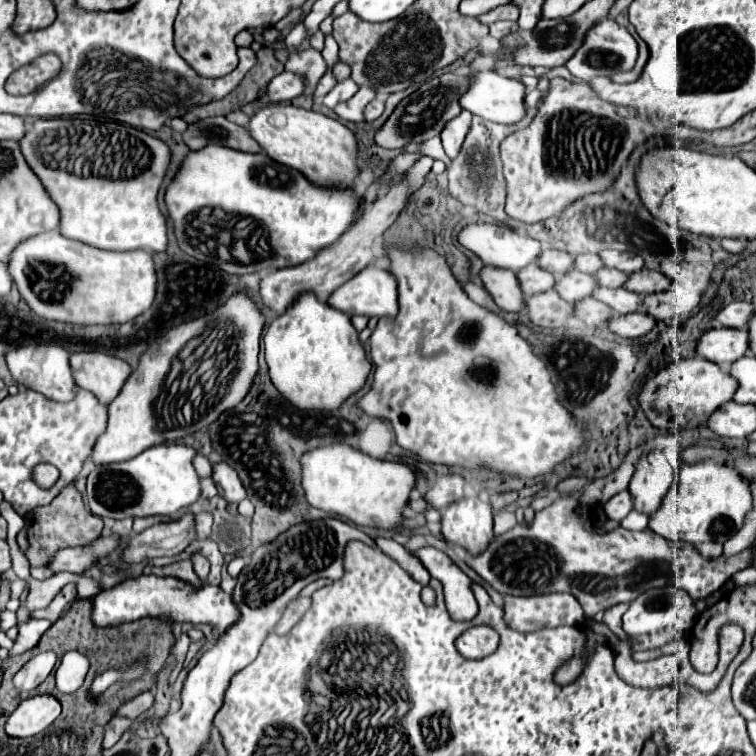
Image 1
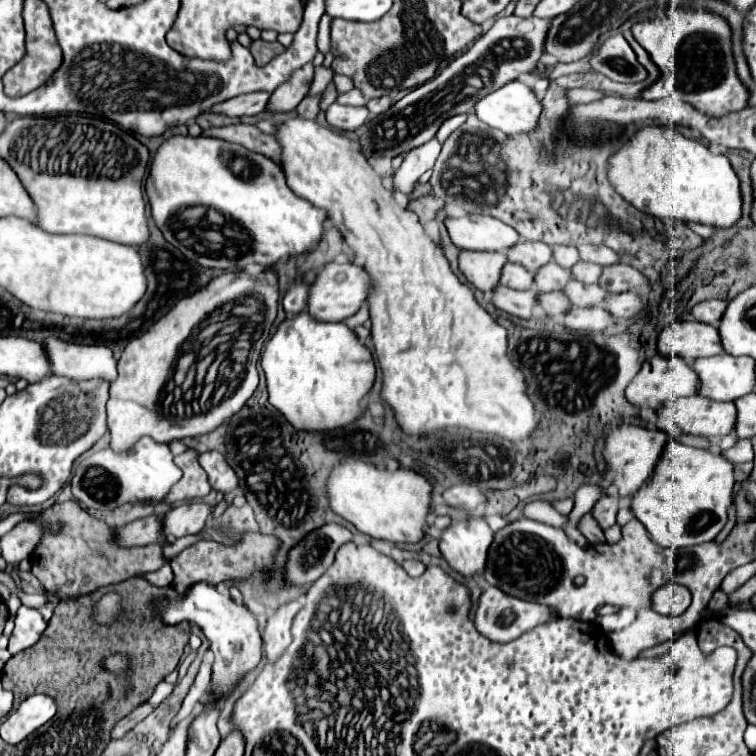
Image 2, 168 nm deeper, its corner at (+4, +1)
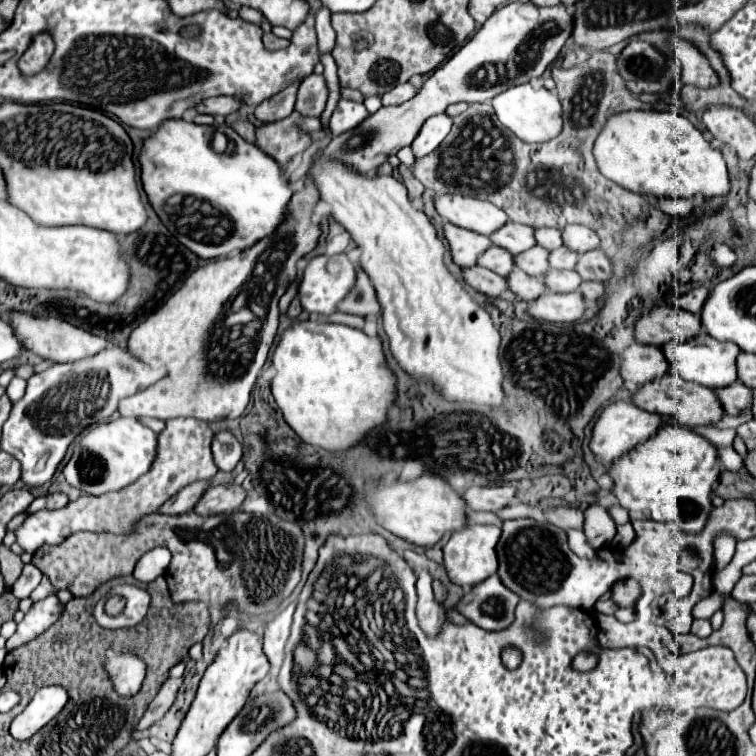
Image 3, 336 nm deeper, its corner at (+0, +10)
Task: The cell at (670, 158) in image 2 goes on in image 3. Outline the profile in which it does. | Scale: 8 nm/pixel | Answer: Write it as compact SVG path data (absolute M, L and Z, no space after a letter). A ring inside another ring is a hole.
M624 111L612 115L594 143L594 157L604 177L638 195L652 195L656 199L662 197L690 199L702 195L704 199L712 199L712 197L726 197L730 193L730 177L722 153L710 147L710 143L686 117L672 111Z

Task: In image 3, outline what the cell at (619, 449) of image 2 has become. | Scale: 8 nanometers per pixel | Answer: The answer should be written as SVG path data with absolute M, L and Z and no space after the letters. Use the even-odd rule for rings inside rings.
M614 401L610 403L598 417L596 425L594 425L594 435L590 441L590 449L594 451L594 455L606 465L610 467L616 459L620 459L622 455L626 455L628 451L632 451L634 447L642 445L644 441L652 439L658 429L664 425L662 417L654 415L654 413L646 413L644 409L638 409L634 403L628 401Z

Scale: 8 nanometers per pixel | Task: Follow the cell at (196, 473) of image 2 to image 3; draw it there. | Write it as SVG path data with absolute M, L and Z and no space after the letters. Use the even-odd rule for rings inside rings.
M172 419L166 421L166 429L158 435L158 457L150 469L150 473L142 475L136 483L106 493L100 497L94 495L80 495L76 501L70 501L62 509L54 511L38 511L26 517L26 521L16 529L16 543L26 551L34 553L42 545L58 545L68 535L78 531L112 531L112 533L126 533L136 519L142 515L158 511L158 507L168 501L172 495L176 495L182 487L196 483L196 481L208 481L218 471L212 453L210 453L210 441L214 433L210 431L208 423L198 419Z

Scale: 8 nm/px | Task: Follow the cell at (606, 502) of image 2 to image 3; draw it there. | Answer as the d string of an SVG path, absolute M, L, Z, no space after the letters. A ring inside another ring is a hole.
M594 503L584 511L584 515L586 515L584 533L586 533L588 541L590 541L590 545L594 549L606 547L616 535L616 523L614 523L614 519L610 515L610 509L604 507L604 505Z

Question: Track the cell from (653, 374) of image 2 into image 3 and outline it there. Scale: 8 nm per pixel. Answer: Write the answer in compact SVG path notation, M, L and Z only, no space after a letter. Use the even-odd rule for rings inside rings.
M634 343L624 353L620 373L626 381L644 385L644 383L650 383L650 381L670 373L670 363L666 361L666 355L662 353L660 347Z

